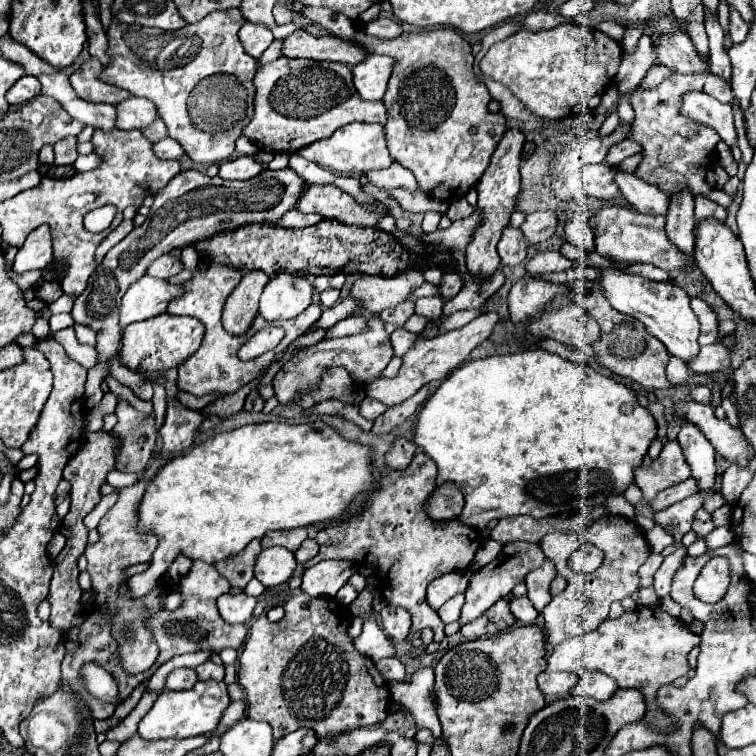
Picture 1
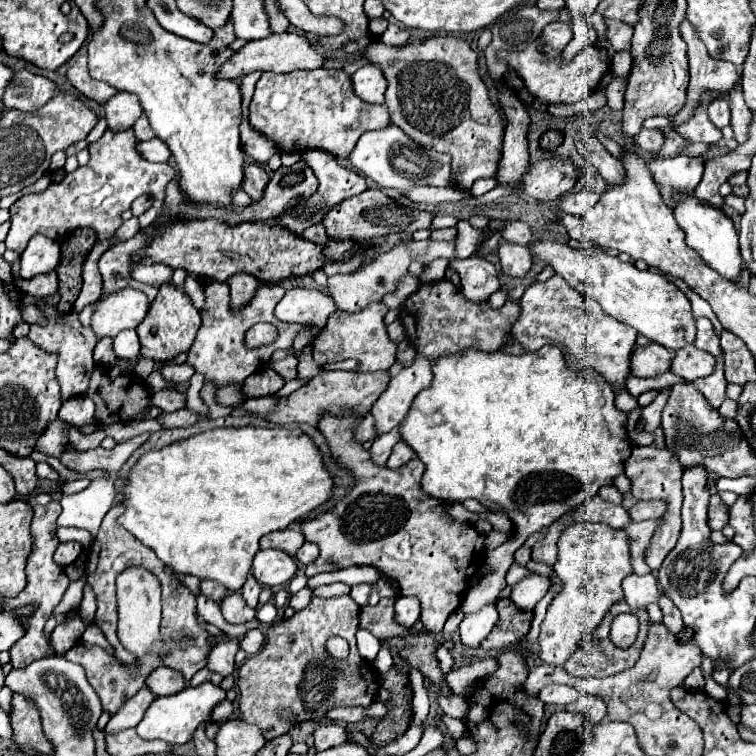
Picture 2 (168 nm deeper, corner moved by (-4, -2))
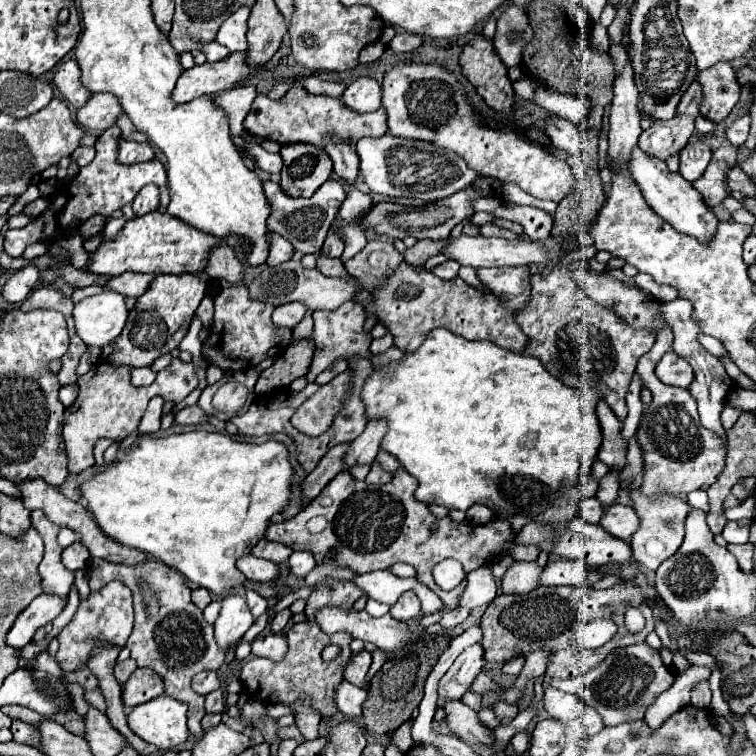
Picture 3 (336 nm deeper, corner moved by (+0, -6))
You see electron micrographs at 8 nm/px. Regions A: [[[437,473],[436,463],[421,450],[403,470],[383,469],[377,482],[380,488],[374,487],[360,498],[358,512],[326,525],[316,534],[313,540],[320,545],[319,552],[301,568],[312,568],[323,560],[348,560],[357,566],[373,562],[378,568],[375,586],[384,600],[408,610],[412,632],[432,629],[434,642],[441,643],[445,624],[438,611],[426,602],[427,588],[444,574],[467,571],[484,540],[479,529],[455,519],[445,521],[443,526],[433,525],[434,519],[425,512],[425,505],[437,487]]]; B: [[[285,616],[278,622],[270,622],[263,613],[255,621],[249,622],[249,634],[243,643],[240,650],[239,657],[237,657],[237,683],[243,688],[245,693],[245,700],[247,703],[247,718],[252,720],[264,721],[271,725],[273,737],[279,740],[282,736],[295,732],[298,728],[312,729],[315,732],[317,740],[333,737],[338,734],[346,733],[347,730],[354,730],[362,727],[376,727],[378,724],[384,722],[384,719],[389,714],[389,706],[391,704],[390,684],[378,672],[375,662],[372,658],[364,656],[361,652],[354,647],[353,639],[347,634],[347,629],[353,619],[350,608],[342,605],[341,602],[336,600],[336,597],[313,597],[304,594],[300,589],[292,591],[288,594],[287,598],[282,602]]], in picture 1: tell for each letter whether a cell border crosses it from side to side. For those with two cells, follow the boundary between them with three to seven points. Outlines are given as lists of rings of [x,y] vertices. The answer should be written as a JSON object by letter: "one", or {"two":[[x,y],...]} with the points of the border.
{"A":"one","B":"one"}

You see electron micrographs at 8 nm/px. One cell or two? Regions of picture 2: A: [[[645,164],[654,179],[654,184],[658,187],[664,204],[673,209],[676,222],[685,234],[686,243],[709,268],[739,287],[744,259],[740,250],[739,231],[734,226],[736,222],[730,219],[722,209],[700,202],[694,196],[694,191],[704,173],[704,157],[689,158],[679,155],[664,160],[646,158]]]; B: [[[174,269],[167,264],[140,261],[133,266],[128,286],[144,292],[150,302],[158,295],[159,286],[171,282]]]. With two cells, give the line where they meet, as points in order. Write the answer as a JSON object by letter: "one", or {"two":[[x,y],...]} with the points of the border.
{"A":{"two":[[693,196],[680,194],[674,200],[673,208]]},"B":{"two":[[131,277],[145,283],[158,287]]}}

